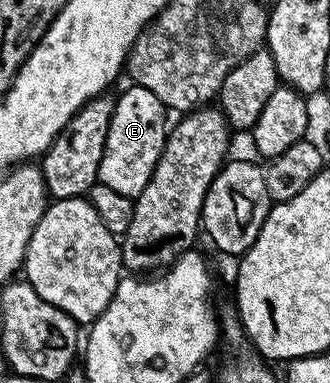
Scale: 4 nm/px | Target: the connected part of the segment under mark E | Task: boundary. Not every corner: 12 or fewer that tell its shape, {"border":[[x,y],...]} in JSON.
{"border":[[117,93],[98,183],[136,198],[166,145],[166,105]]}

